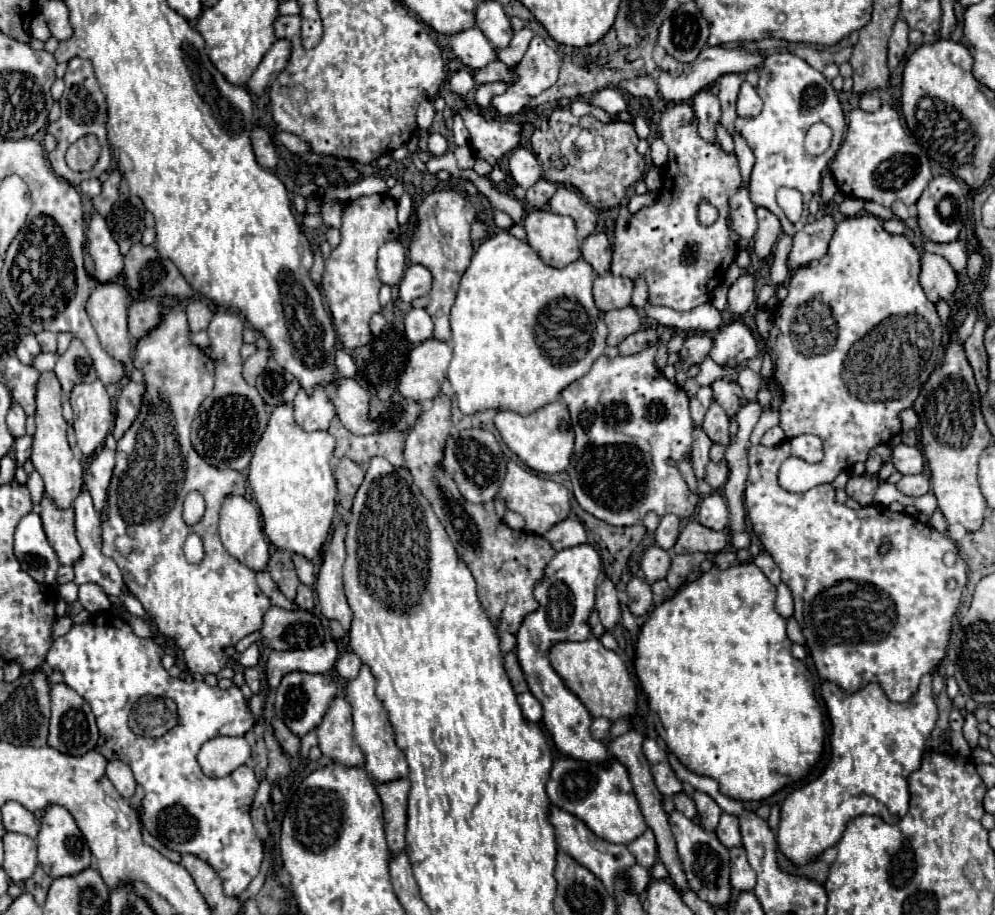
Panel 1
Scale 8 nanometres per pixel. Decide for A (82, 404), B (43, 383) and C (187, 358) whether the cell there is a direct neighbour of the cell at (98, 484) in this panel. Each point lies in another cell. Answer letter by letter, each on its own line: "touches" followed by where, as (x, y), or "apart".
A: touches (95, 451)
B: touches (83, 476)
C: touches (109, 482)

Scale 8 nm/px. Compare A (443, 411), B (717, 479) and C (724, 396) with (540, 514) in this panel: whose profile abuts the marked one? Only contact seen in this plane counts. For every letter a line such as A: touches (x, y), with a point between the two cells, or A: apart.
A: touches (532, 532)
B: apart
C: apart

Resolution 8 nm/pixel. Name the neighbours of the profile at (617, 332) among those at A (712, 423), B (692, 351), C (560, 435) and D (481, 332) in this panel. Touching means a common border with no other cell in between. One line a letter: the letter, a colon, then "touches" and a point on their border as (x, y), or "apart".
A: apart
B: apart
C: apart
D: touches (606, 329)

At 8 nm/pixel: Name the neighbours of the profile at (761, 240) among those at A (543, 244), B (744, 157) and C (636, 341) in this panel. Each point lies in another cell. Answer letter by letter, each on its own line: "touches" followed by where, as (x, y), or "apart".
A: apart
B: apart
C: apart

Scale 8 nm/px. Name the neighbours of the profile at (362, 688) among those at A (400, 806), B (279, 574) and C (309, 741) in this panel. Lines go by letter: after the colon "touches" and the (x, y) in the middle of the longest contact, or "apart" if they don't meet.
A: touches (391, 779)
B: apart
C: apart

